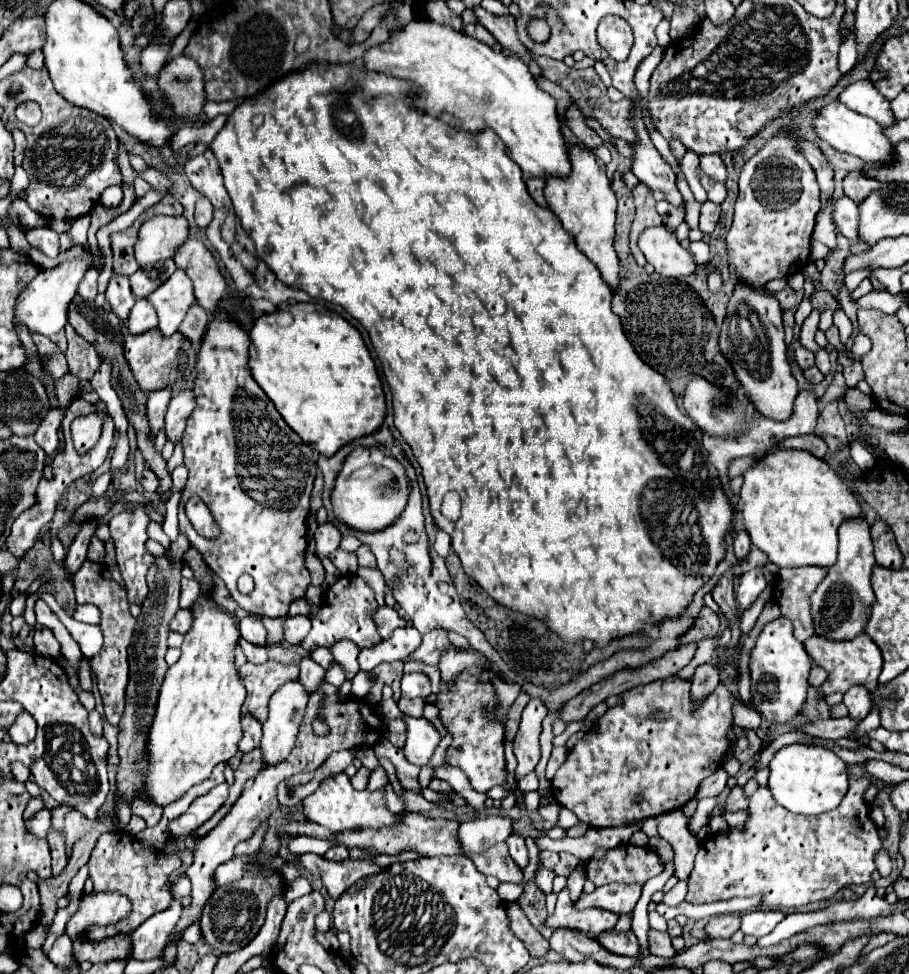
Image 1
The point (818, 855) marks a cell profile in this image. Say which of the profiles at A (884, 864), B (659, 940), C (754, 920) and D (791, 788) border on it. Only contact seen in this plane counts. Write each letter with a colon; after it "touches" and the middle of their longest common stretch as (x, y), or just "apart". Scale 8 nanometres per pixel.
A: touches (875, 860)
B: apart
C: touches (774, 908)
D: touches (806, 814)

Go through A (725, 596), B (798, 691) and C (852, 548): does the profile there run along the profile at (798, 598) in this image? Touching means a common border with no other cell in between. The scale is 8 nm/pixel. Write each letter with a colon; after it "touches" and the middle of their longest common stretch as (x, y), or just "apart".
A: apart
B: touches (793, 628)
C: touches (809, 602)

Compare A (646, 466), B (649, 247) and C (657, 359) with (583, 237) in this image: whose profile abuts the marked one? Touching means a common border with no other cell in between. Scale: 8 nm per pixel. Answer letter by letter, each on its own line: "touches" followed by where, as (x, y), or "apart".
A: touches (580, 249)
B: apart
C: touches (615, 233)

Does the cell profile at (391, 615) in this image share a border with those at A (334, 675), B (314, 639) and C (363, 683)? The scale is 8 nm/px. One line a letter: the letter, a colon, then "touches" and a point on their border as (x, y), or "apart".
A: apart
B: touches (375, 624)
C: apart

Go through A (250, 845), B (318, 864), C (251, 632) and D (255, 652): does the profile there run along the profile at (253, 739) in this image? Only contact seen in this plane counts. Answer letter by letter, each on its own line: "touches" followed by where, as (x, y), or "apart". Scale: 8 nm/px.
A: apart
B: apart
C: apart
D: apart

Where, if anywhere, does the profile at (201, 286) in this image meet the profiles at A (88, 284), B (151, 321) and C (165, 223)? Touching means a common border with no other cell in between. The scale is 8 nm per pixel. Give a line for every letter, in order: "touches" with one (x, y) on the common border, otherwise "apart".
A: apart
B: apart
C: touches (177, 248)

